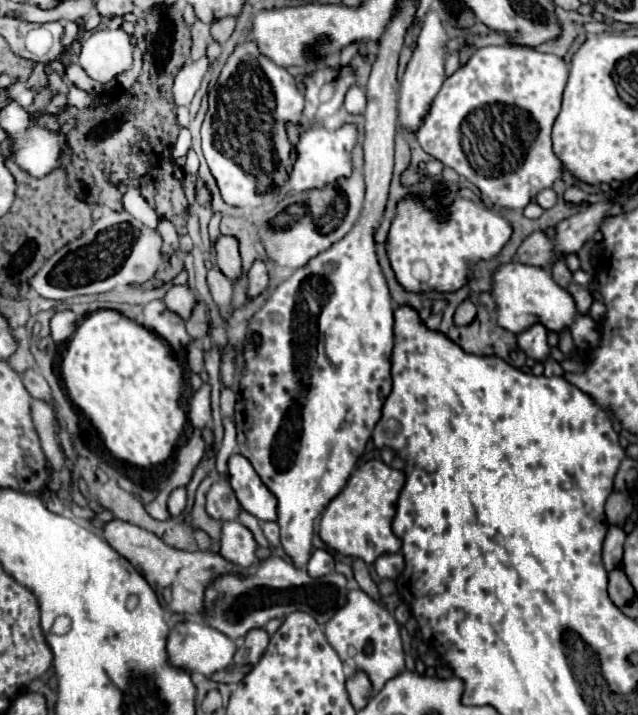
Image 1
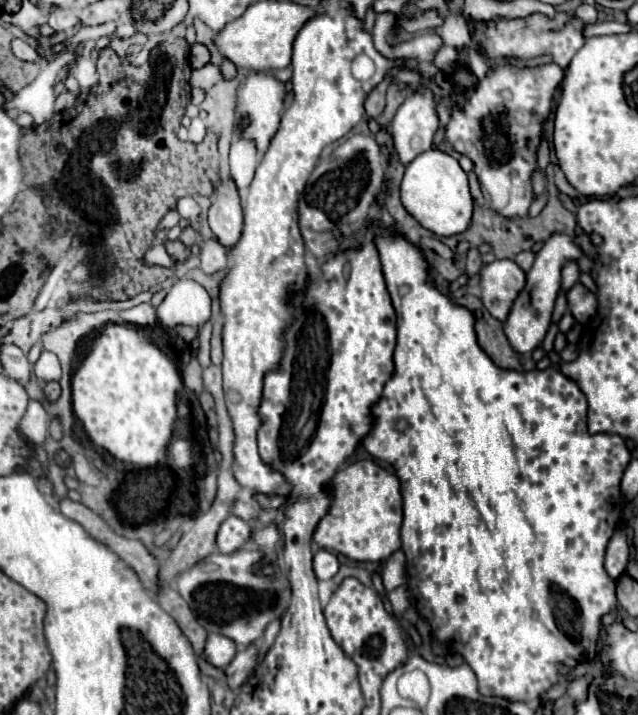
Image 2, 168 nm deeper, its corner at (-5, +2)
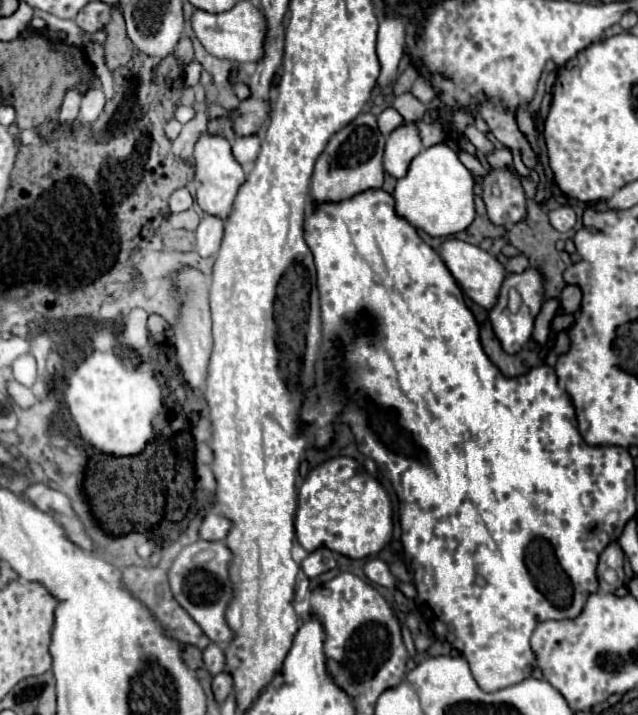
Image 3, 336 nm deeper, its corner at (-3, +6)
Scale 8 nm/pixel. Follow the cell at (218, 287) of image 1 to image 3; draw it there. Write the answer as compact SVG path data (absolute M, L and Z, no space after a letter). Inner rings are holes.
M205 216L195 232L197 236L197 254L201 258L209 258L215 256L219 246L221 246L221 238L223 238L223 228L225 224L219 218L213 216Z

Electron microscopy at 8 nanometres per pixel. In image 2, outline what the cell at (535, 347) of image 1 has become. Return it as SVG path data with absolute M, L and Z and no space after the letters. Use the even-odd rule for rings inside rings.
M553 234L543 244L541 252L535 256L535 262L533 262L531 270L525 274L523 292L517 296L507 320L503 322L505 336L507 336L507 340L509 340L509 344L513 346L515 352L519 352L519 354L533 352L543 342L543 338L547 334L547 328L551 324L551 312L553 312L555 298L557 298L557 292L559 292L559 284L561 284L561 268L567 260L577 260L581 254L583 252L575 246L573 238L569 238L565 234ZM525 298L529 300L527 306L523 306Z

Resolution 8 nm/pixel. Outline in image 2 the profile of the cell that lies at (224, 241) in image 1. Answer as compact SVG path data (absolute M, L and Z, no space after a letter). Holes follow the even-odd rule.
M233 178L219 182L211 194L209 226L223 246L233 246L243 230L243 210Z

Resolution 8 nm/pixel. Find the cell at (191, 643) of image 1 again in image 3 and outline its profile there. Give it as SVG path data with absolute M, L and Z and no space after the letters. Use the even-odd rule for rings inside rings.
M211 642L211 644L203 650L203 662L205 662L205 668L207 668L213 676L219 674L219 672L225 670L225 666L227 666L225 650L223 650L219 644Z

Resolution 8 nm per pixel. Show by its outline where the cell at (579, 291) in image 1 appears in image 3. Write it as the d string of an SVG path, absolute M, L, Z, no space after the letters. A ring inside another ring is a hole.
M565 286L561 292L561 306L567 314L577 314L581 308L581 288L579 286Z

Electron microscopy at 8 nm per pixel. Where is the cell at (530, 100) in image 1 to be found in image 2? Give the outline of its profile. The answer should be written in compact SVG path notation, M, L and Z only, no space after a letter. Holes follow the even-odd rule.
M551 62L537 68L495 66L471 92L467 92L465 110L453 110L445 126L445 142L459 154L475 162L475 172L499 168L511 180L509 202L505 208L493 208L503 218L523 218L531 206L531 172L537 168L537 146L543 124L551 112L555 88L563 80L563 70Z

